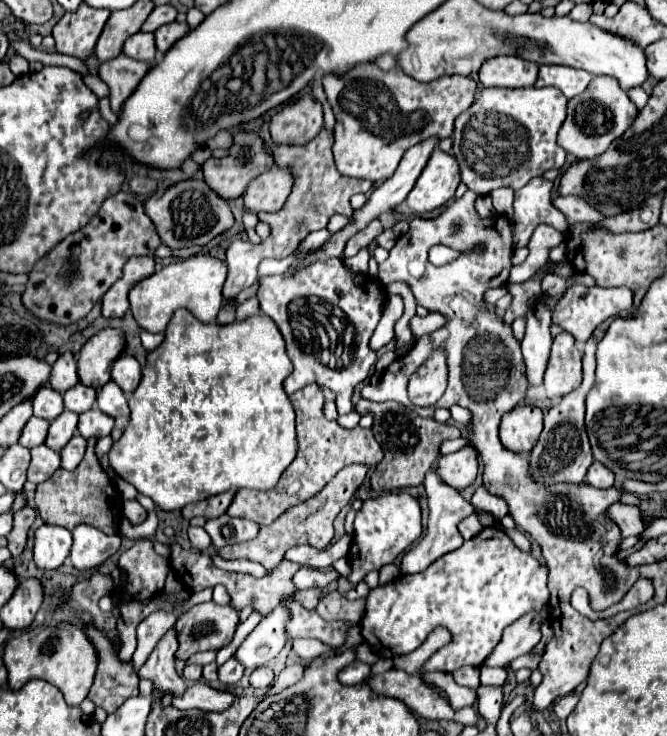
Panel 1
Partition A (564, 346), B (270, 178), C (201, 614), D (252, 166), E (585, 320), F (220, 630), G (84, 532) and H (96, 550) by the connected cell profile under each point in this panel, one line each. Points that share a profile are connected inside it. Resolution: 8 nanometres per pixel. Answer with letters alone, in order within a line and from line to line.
A
B
C F
D
E
G H

